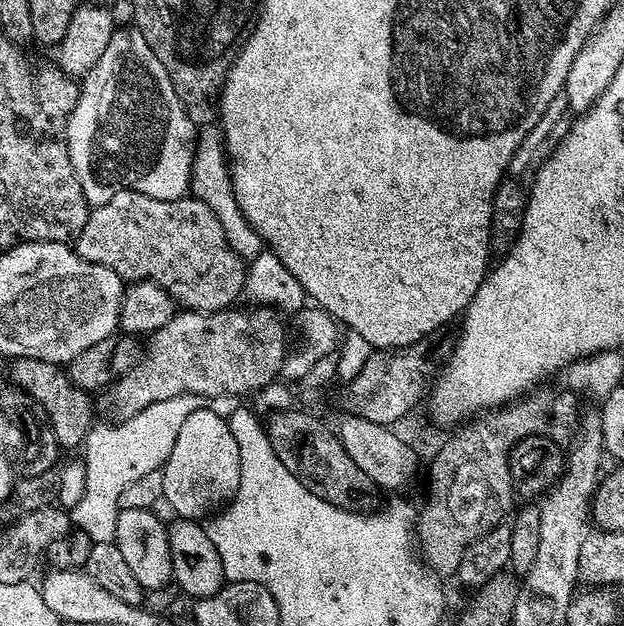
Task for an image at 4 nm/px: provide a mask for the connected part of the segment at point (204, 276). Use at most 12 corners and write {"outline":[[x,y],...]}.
{"outline":[[127,190],[74,247],[181,309],[220,312],[245,265],[210,206]]}

